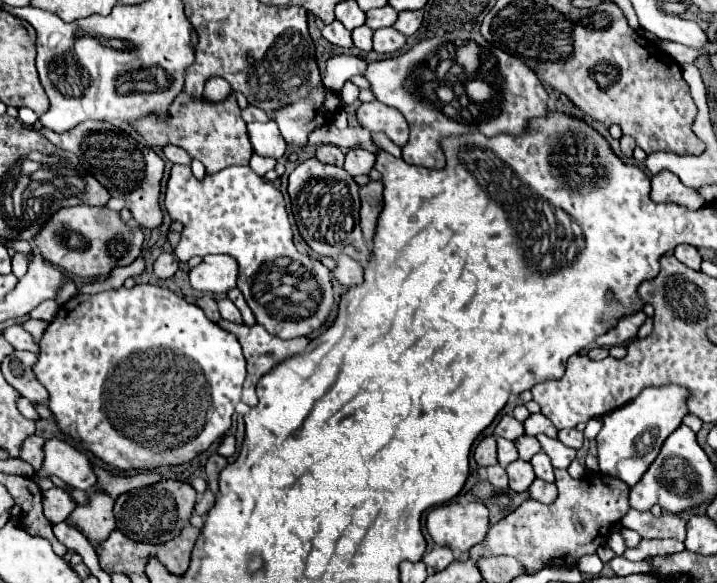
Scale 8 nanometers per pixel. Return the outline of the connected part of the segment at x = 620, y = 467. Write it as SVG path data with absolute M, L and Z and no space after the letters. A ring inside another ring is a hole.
M665 385L657 389L653 387L645 389L645 393L635 397L629 405L607 413L603 417L603 429L597 435L599 471L633 487L657 457L663 441L681 425L681 419L689 413L685 399L687 393L679 385Z

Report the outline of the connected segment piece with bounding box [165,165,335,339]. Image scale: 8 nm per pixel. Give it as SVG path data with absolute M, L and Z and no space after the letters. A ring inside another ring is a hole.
M173 165L165 191L165 209L173 217L173 221L179 221L183 225L181 241L175 247L175 255L183 263L187 263L195 255L199 257L205 257L209 253L231 255L239 263L237 287L241 289L257 323L281 339L311 335L313 331L325 325L335 303L331 287L331 271L319 259L301 255L295 249L293 231L281 191L275 189L273 183L265 181L263 177L259 179L255 177L259 175L253 173L249 166L232 166L219 173L205 175L203 181L197 181L189 165Z

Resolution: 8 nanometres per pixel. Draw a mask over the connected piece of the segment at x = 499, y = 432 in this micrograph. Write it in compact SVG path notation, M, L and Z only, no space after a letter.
M503 415L501 421L495 427L495 437L503 437L503 439L509 439L509 441L515 441L523 433L525 433L523 423L517 421L513 415Z

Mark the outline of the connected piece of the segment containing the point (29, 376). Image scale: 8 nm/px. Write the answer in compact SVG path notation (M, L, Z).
M13 351L9 357L5 357L1 369L3 377L9 385L13 385L23 397L27 397L31 403L43 403L47 401L47 391L41 383L33 377L33 361L37 361L37 355L31 351Z

